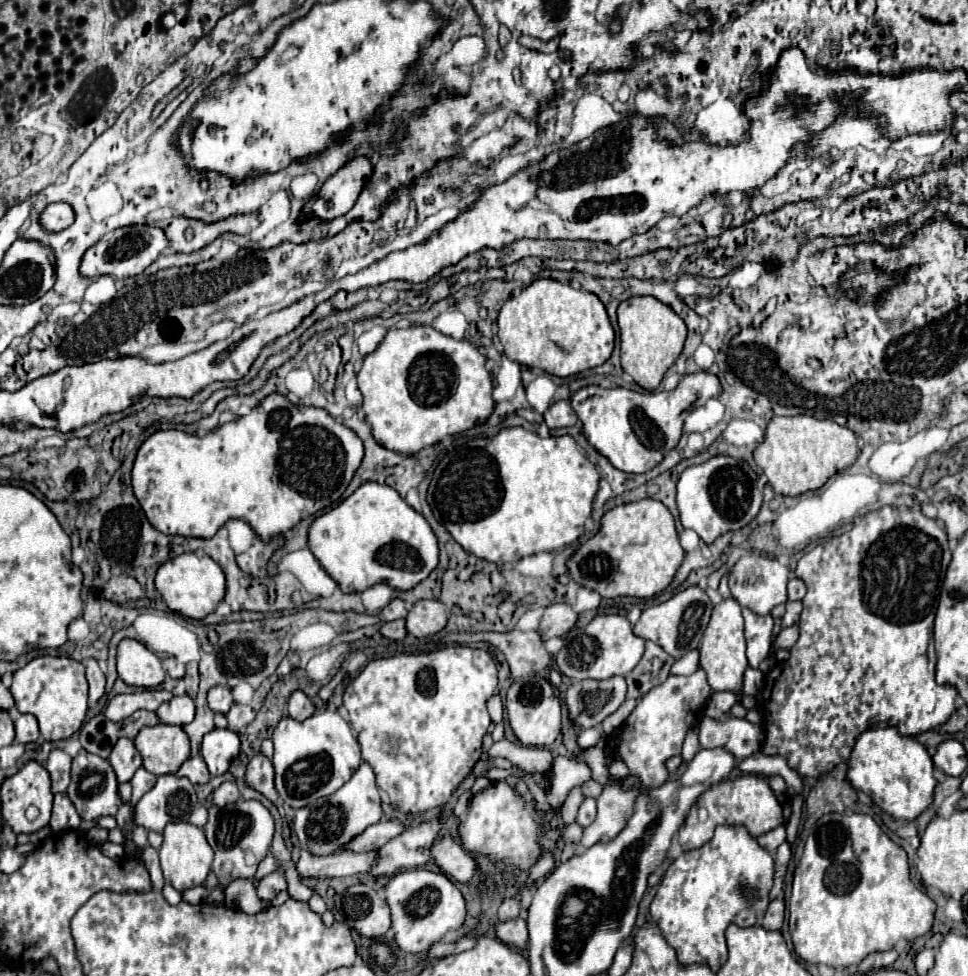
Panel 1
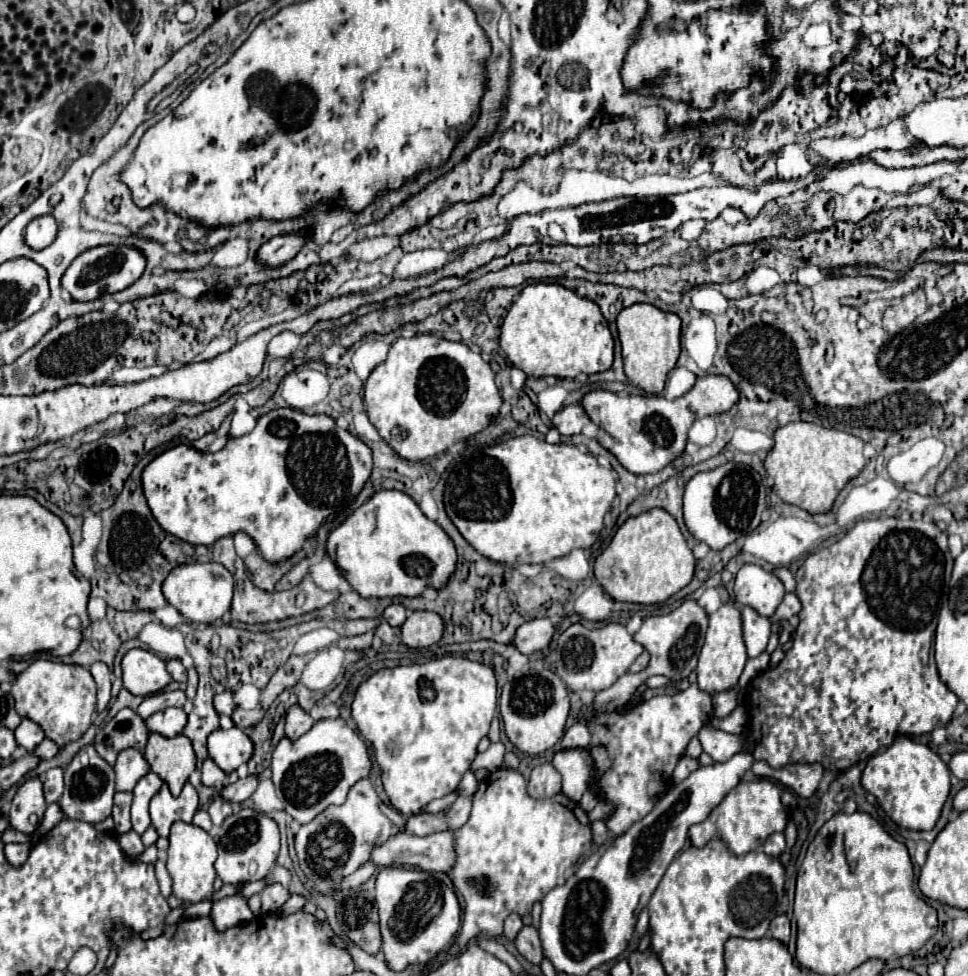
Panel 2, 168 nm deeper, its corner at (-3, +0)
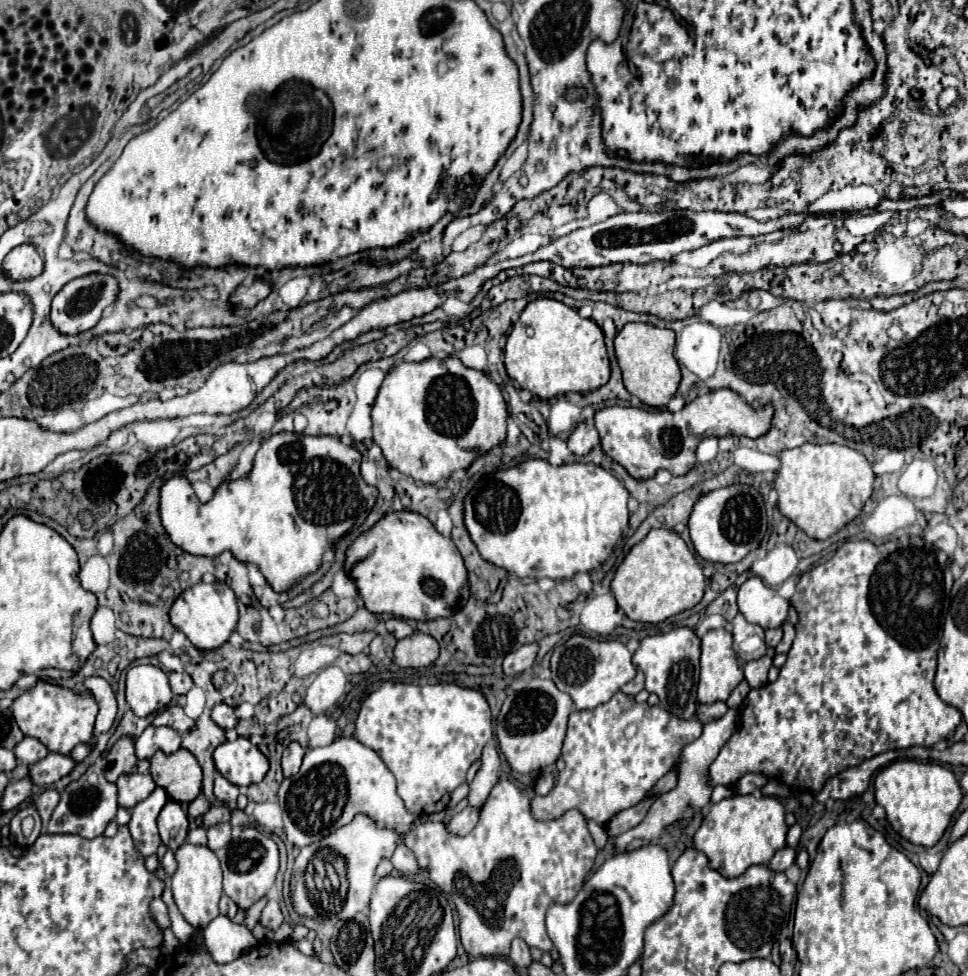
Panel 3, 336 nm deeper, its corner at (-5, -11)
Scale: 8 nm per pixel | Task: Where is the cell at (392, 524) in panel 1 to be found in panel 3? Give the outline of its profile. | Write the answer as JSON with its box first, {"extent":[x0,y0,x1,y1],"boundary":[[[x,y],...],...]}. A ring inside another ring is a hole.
{"extent":[346,511,468,619],"boundary":[[[414,511],[386,513],[372,529],[352,541],[346,555],[358,555],[350,569],[358,595],[372,613],[390,613],[404,619],[450,617],[464,601],[468,575],[460,551],[452,539],[440,535],[434,525]]]}

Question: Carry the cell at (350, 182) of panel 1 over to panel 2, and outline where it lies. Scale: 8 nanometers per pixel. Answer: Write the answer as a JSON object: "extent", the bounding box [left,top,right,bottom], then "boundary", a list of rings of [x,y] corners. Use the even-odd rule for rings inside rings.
{"extent":[256,234,308,268],"boundary":[[[298,234],[276,236],[260,246],[260,250],[256,252],[256,260],[266,268],[278,268],[288,260],[292,260],[306,242],[308,236],[298,236]]]}

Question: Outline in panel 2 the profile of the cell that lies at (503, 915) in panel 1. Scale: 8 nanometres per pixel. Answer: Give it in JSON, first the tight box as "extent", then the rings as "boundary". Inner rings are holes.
{"extent":[504,914,522,940],"boundary":[[[510,914],[510,916],[506,918],[506,922],[504,922],[504,936],[506,936],[508,940],[516,940],[520,928],[522,928],[520,916],[518,916],[518,914]]]}

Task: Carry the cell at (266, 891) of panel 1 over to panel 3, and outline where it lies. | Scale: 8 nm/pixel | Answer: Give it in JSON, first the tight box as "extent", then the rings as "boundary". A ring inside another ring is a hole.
{"extent":[260,901,284,929],"boundary":[[[268,901],[268,905],[262,911],[260,923],[268,929],[278,929],[282,925],[282,921],[284,921],[284,915],[280,911],[280,903],[278,901]]]}

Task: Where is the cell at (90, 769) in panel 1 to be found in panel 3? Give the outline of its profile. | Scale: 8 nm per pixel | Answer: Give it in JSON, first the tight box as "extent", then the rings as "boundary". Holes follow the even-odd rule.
{"extent":[48,765,118,839],"boundary":[[[92,765],[86,769],[86,773],[78,781],[72,781],[64,789],[60,803],[52,813],[48,831],[50,833],[76,833],[86,839],[94,839],[94,837],[102,835],[106,825],[116,817],[116,809],[118,809],[116,785],[106,781],[102,771],[96,765]]]}

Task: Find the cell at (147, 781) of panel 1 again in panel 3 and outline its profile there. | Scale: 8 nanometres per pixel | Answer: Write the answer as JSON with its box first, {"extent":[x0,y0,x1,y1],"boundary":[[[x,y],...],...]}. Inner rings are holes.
{"extent":[128,787,168,857],"boundary":[[[156,787],[144,801],[140,801],[136,807],[130,809],[132,819],[128,823],[128,829],[132,833],[136,849],[144,857],[154,855],[158,845],[162,843],[158,835],[158,827],[156,827],[156,817],[166,801],[168,801],[166,791],[162,787]]]}

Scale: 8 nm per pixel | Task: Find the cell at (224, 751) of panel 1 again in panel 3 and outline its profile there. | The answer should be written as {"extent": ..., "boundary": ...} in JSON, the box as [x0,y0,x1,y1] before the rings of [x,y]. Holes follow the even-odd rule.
{"extent":[214,737,268,787],"boundary":[[[246,737],[224,741],[214,751],[216,769],[238,787],[258,783],[268,771],[268,759]]]}

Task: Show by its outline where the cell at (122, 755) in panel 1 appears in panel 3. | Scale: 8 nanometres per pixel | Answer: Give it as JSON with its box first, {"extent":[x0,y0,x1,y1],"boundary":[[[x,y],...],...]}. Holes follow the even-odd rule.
{"extent":[116,773,156,809],"boundary":[[[140,773],[120,775],[116,785],[118,785],[118,805],[126,809],[132,809],[136,803],[144,801],[156,787],[150,775],[140,775]]]}

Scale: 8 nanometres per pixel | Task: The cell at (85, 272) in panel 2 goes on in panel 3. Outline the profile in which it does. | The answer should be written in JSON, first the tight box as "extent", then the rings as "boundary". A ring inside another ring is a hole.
{"extent":[50,273,120,333],"boundary":[[[88,273],[80,279],[72,279],[70,283],[66,283],[56,297],[52,299],[52,313],[50,319],[54,323],[54,327],[62,333],[80,333],[86,331],[90,327],[94,327],[106,305],[114,303],[120,295],[120,287],[118,287],[118,279],[114,275],[104,275],[104,273]]]}

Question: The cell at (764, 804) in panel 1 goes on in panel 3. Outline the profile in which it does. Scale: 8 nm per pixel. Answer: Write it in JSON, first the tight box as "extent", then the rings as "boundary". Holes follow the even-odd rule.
{"extent":[694,795,788,877],"boundary":[[[736,795],[714,803],[694,835],[694,847],[702,851],[714,869],[724,877],[738,877],[750,865],[766,865],[768,859],[786,847],[788,825],[784,821],[784,805],[776,797]]]}

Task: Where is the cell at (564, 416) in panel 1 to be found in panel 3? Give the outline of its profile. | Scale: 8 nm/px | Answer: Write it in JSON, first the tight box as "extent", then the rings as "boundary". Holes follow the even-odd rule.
{"extent":[568,423,600,455],"boundary":[[[578,423],[568,437],[568,449],[574,455],[586,455],[598,443],[600,443],[598,431],[594,425],[588,425],[588,423]]]}

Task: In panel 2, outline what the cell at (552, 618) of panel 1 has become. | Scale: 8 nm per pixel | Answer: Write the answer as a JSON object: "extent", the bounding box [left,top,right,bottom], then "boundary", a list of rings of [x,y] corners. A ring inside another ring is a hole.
{"extent":[512,618,556,656],"boundary":[[[536,618],[536,620],[530,620],[530,622],[522,624],[516,630],[512,646],[518,652],[530,656],[534,652],[540,652],[540,650],[548,648],[554,632],[556,632],[556,628],[554,628],[552,620],[548,620],[548,618]]]}

